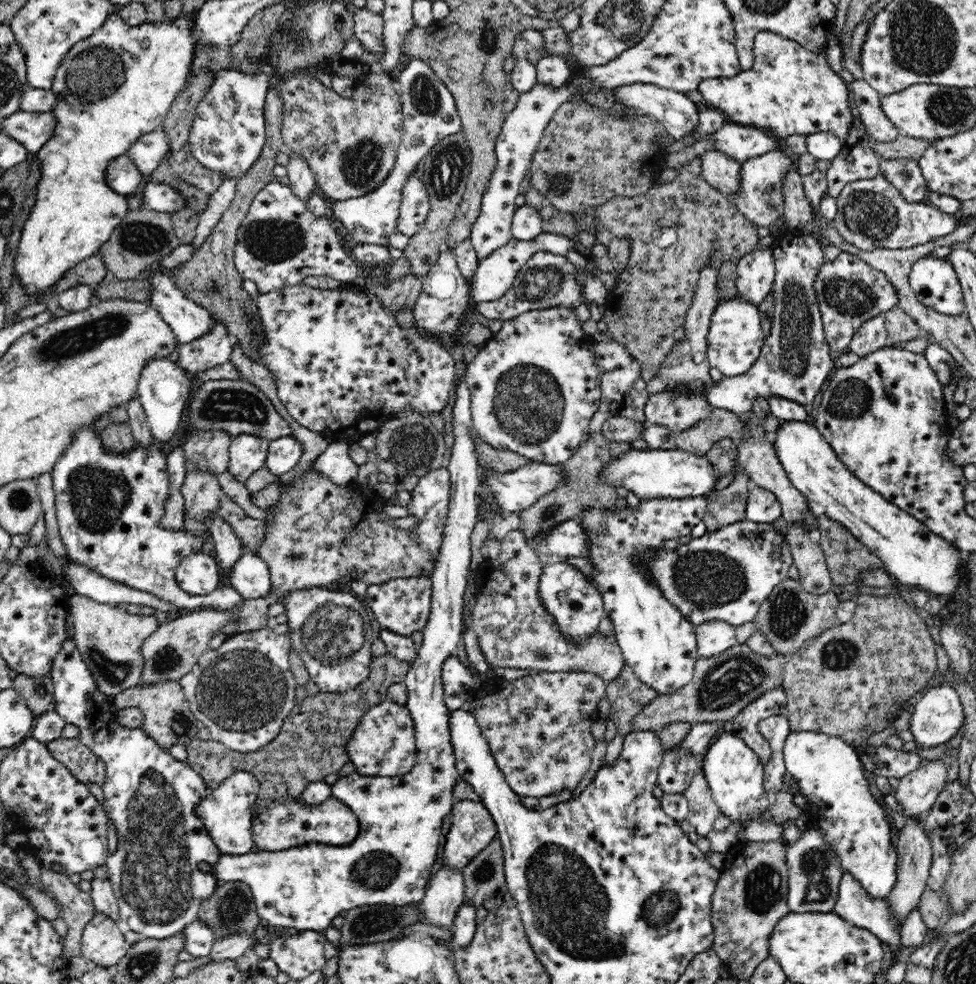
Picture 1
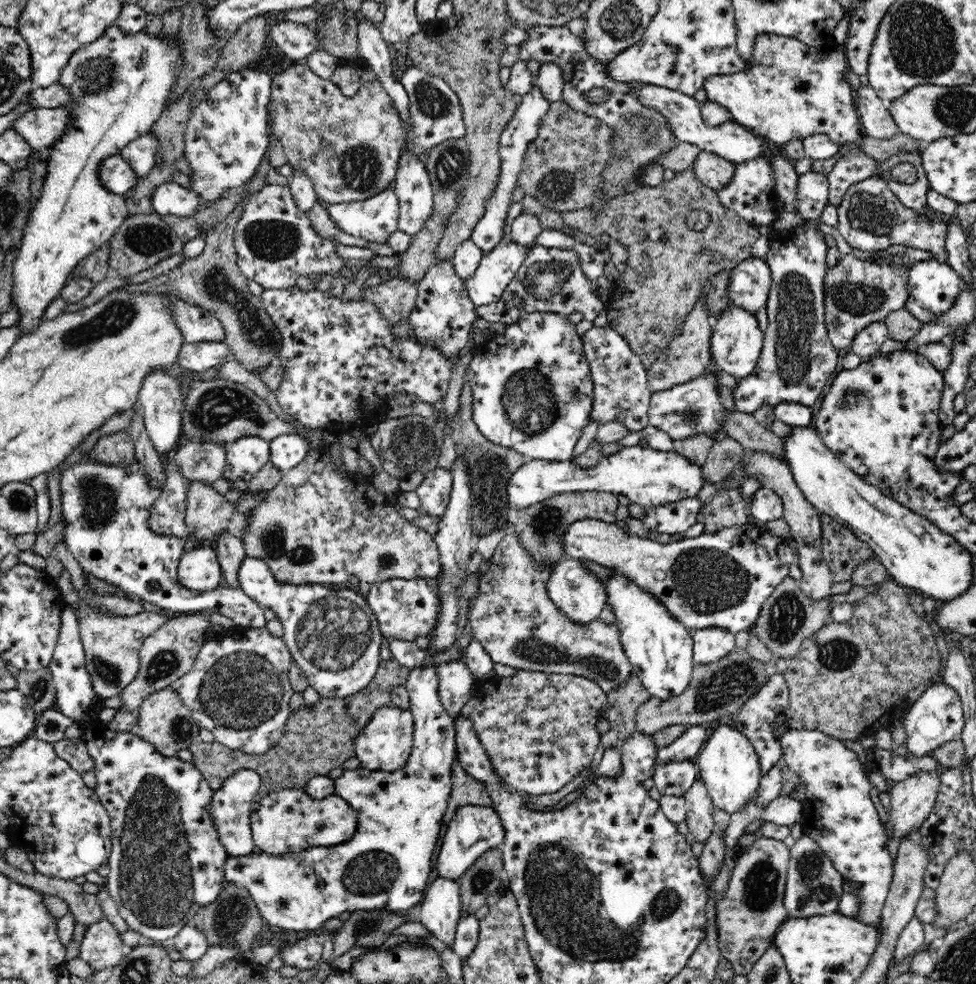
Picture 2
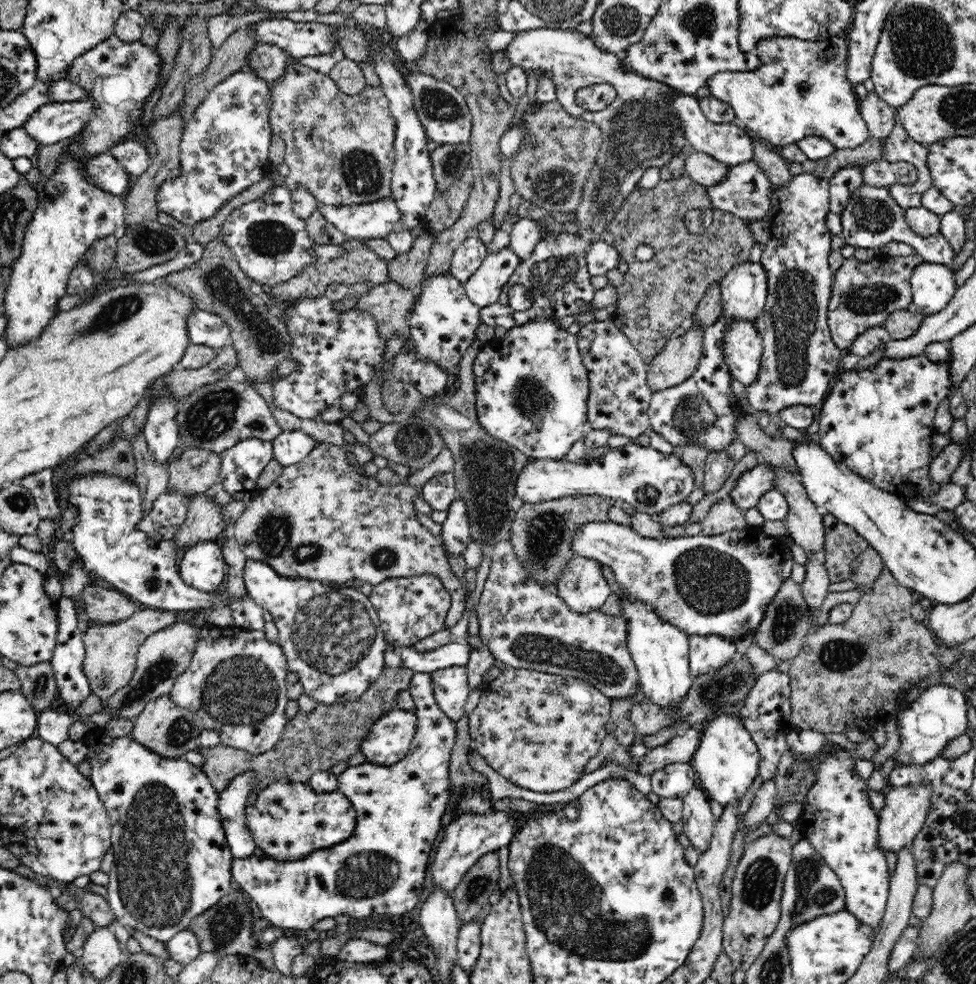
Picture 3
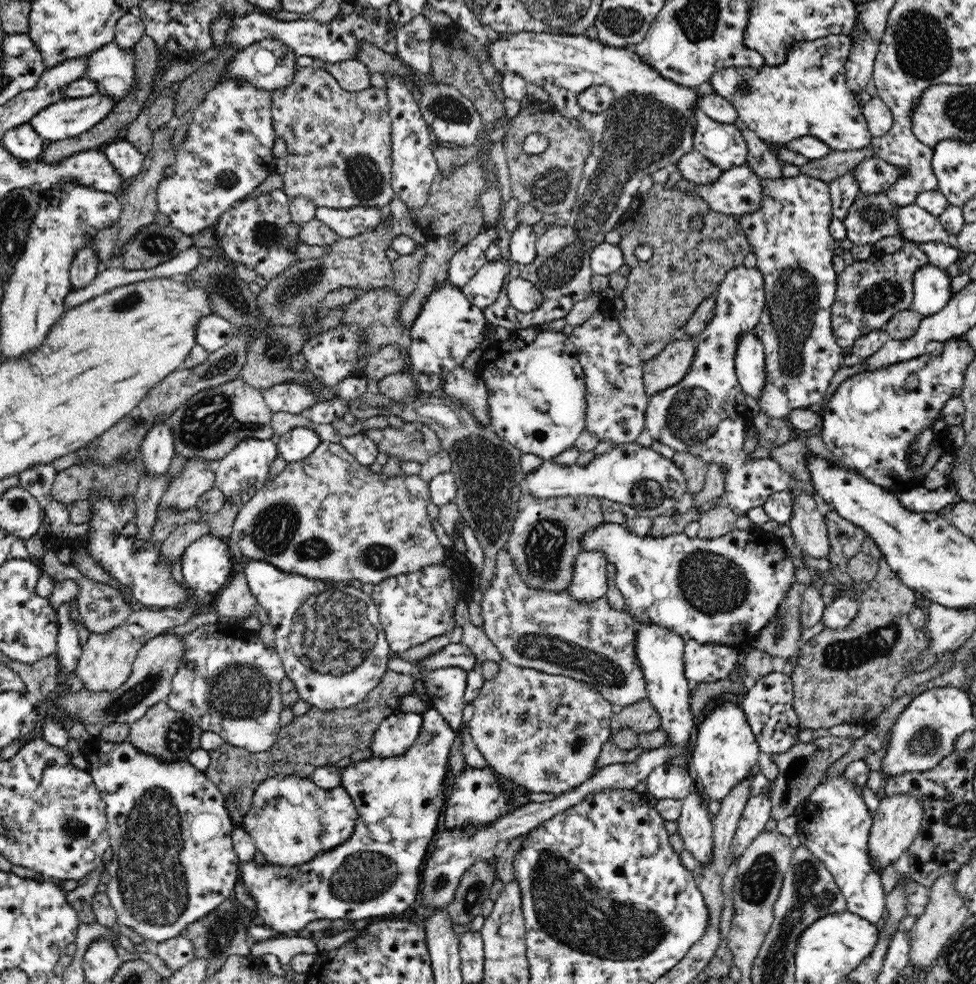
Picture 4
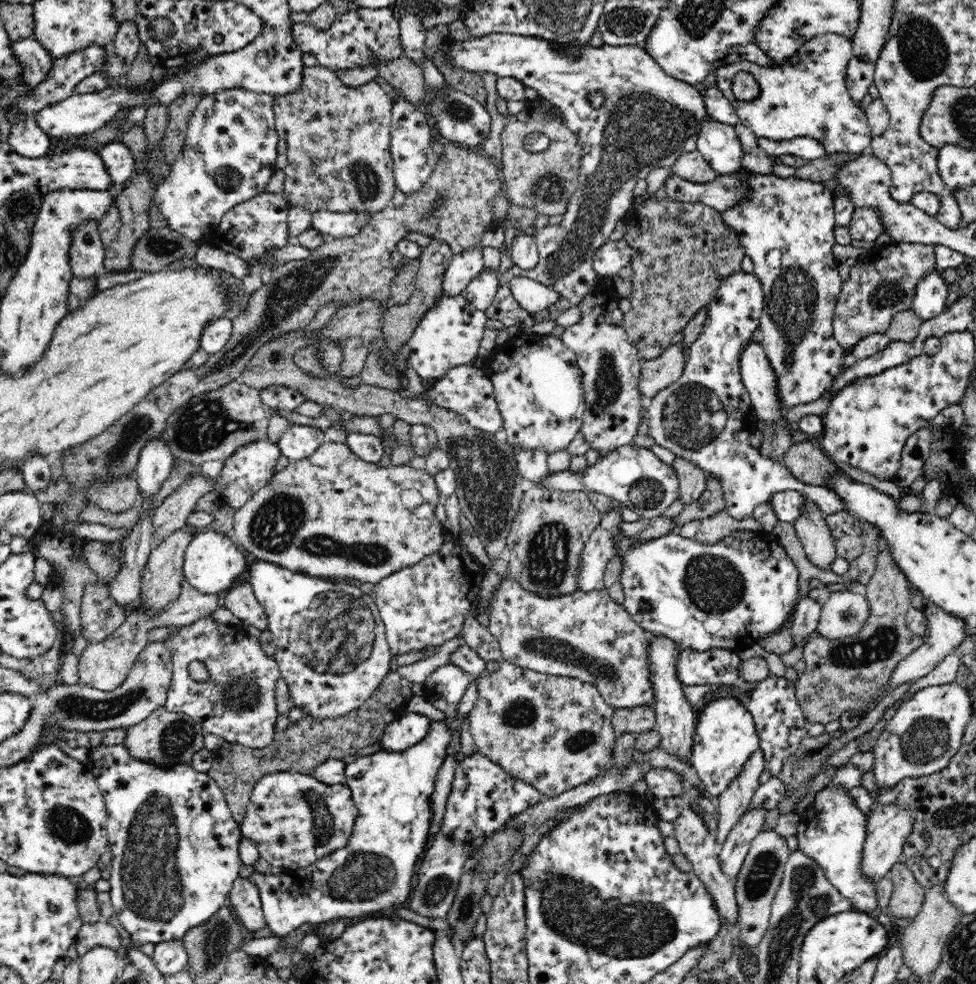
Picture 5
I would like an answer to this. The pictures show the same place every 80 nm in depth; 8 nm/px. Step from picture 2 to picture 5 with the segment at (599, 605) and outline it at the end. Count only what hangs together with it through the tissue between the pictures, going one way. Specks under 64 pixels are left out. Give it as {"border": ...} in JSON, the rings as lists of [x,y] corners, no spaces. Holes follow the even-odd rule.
{"border":[[[617,508],[605,514],[590,535],[581,555],[577,579],[578,592],[588,594],[588,592],[607,590],[604,585],[604,574],[608,562],[615,556],[612,540],[623,521]]]}

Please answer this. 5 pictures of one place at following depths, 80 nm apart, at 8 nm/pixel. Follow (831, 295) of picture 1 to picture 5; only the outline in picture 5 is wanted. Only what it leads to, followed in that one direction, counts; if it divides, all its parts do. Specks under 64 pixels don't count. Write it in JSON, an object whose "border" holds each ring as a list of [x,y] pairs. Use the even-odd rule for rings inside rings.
{"border":[[[894,242],[889,246],[876,245],[867,255],[860,256],[856,264],[850,266],[848,278],[842,282],[842,292],[834,310],[833,335],[840,346],[850,348],[866,336],[885,333],[896,313],[911,308],[916,282],[935,268],[934,245],[931,244]]]}

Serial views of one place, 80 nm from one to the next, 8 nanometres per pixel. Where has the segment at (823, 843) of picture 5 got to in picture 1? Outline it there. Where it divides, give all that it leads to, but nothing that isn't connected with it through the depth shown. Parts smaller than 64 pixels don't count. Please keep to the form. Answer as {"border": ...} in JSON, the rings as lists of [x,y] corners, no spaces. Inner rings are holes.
{"border":[[[794,731],[786,738],[783,755],[786,771],[795,778],[799,784],[799,792],[811,804],[804,811],[810,816],[809,826],[817,827],[824,833],[826,841],[836,849],[843,870],[853,874],[872,898],[887,898],[897,881],[897,845],[893,843],[891,827],[895,812],[886,805],[883,796],[878,800],[872,795],[858,749],[840,737],[819,732]]]}

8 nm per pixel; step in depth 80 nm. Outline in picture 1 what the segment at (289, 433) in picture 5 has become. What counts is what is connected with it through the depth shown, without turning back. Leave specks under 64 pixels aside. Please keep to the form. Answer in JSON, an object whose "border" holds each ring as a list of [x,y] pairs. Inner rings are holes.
{"border":[[[280,437],[270,441],[265,466],[277,477],[296,466],[302,456],[302,445],[294,437]]]}

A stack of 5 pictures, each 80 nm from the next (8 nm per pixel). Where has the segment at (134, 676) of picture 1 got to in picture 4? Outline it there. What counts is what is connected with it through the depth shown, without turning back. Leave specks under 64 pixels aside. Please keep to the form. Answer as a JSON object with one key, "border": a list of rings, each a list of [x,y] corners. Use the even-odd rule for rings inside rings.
{"border":[[[198,602],[188,603],[186,606],[180,606],[180,608],[134,610],[121,626],[103,634],[91,633],[82,644],[82,654],[77,666],[77,675],[84,681],[87,690],[91,693],[102,694],[102,692],[115,692],[124,686],[123,684],[132,672],[133,662],[140,647],[152,637],[183,625],[188,618],[197,614],[198,610],[194,606],[198,608]]]}

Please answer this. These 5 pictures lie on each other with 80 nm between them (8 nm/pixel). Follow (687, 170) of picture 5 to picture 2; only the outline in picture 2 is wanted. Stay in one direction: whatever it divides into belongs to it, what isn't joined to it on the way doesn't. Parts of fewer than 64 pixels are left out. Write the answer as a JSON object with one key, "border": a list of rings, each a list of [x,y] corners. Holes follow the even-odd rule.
{"border":[[[702,151],[693,162],[693,169],[698,180],[716,191],[731,183],[735,175],[735,166],[734,162],[709,151]]]}

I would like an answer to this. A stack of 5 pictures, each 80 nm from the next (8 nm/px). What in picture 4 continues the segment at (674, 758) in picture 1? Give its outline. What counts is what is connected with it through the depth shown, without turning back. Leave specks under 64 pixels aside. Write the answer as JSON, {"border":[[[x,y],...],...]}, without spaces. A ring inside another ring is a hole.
{"border":[[[666,763],[657,766],[645,780],[647,790],[657,800],[663,798],[683,799],[692,793],[690,767]]]}

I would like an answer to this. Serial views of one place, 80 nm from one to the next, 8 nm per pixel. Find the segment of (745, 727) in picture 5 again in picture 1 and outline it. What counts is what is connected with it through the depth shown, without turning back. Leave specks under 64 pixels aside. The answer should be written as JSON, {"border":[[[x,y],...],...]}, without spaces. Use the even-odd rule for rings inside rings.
{"border":[[[731,732],[722,733],[720,737],[718,738],[716,737],[716,739],[710,745],[710,748],[707,750],[706,754],[704,754],[704,756],[700,758],[700,761],[703,767],[704,774],[706,775],[706,780],[708,781],[713,799],[715,800],[715,803],[718,805],[720,812],[726,815],[730,819],[730,822],[738,823],[738,825],[742,825],[742,826],[746,826],[750,823],[755,823],[755,822],[761,823],[762,821],[768,822],[768,823],[776,823],[776,825],[780,825],[780,827],[782,827],[783,829],[782,837],[778,840],[780,841],[780,843],[784,843],[784,845],[790,846],[790,845],[793,845],[796,841],[800,840],[800,838],[803,836],[803,832],[800,831],[800,829],[798,828],[794,820],[788,820],[788,822],[784,822],[784,824],[777,824],[777,822],[775,822],[775,820],[773,820],[773,818],[771,818],[771,816],[767,814],[767,812],[769,811],[769,808],[775,803],[775,794],[777,792],[774,792],[772,794],[770,794],[770,792],[767,792],[767,790],[765,789],[765,784],[764,784],[765,765],[760,762],[759,756],[754,751],[752,751],[752,749],[748,747],[748,745],[746,745],[746,743],[744,743],[744,741],[740,739],[740,737],[736,735],[732,735]]]}

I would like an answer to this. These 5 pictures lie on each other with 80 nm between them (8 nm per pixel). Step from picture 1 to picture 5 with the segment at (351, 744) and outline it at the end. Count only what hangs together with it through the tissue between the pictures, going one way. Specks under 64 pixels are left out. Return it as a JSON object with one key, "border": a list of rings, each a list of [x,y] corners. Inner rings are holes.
{"border":[[[405,712],[396,720],[390,720],[380,738],[379,750],[386,754],[400,754],[403,750],[420,742],[430,726],[430,719],[422,713]]]}

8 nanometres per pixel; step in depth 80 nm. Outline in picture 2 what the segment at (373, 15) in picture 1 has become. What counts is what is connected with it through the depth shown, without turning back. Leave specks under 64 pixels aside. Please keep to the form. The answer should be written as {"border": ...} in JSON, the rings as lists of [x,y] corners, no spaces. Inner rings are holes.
{"border":[[[363,16],[358,17],[357,43],[358,55],[362,56],[376,73],[384,90],[392,96],[392,101],[406,124],[409,120],[409,99],[400,78],[394,77],[392,72],[392,56],[384,40],[382,27]]]}

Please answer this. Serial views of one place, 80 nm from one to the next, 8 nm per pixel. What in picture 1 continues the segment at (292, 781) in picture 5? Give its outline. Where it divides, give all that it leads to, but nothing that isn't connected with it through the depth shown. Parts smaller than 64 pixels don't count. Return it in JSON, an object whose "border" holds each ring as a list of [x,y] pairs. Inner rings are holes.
{"border":[[[330,797],[322,804],[304,807],[298,799],[278,799],[272,801],[265,809],[252,819],[252,835],[260,851],[276,852],[302,846],[308,842],[320,842],[348,846],[360,834],[359,818],[342,801]]]}

